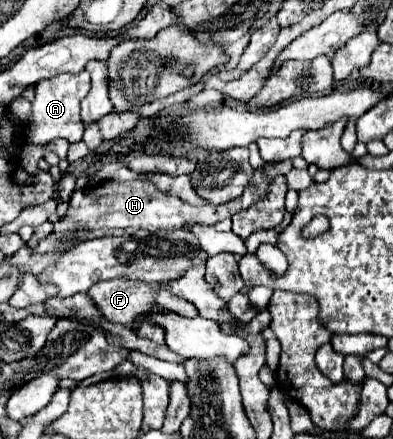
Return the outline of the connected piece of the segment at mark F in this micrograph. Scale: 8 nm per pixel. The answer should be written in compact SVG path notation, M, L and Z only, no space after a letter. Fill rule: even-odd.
M115 278L107 282L99 282L89 288L89 298L99 308L107 322L117 324L133 324L147 306L155 304L155 286L161 284L145 284L145 282L131 282L127 278Z

